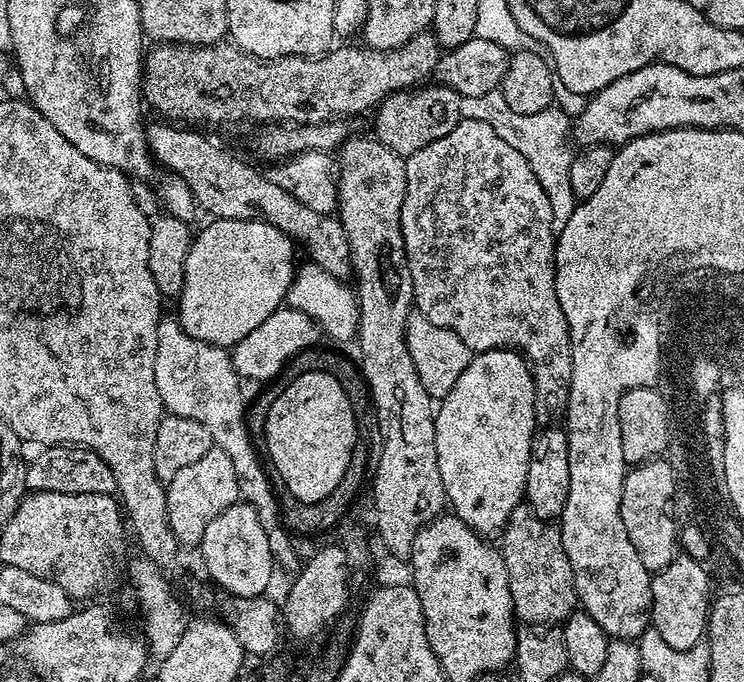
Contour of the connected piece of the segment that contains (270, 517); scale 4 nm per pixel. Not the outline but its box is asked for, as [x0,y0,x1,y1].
[154,318,290,565]

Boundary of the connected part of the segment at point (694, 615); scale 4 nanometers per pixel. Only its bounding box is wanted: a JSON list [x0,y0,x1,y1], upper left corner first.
[651,554,713,650]

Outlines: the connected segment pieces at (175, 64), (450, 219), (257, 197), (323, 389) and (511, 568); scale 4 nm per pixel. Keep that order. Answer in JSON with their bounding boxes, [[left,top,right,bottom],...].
[[142,30,442,126],[402,119,572,426],[146,122,353,278],[262,372,358,505],[499,506,577,625]]

